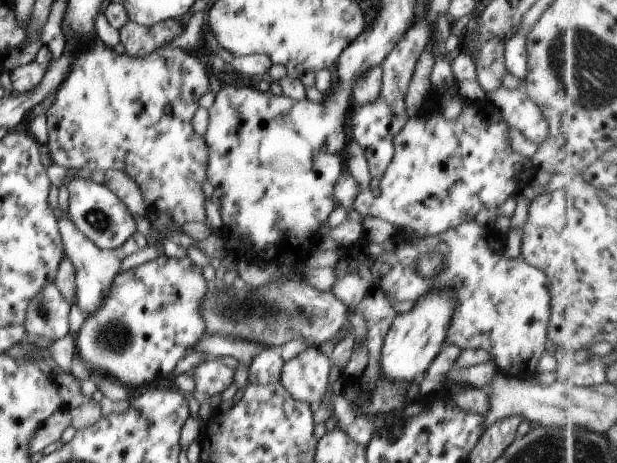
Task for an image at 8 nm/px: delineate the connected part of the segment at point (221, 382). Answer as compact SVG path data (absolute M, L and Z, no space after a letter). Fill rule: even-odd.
M217 357L206 358L188 373L196 384L195 390L208 394L210 397L214 394L222 394L234 380L232 368L222 364Z

